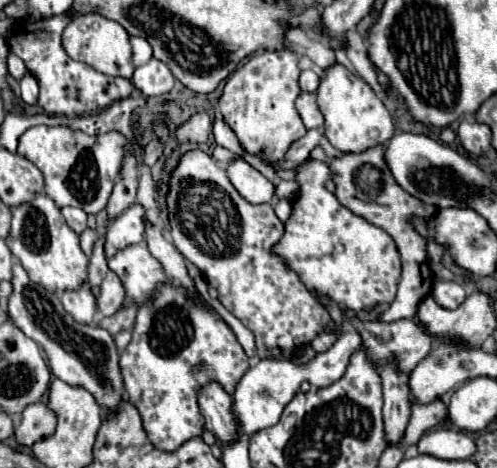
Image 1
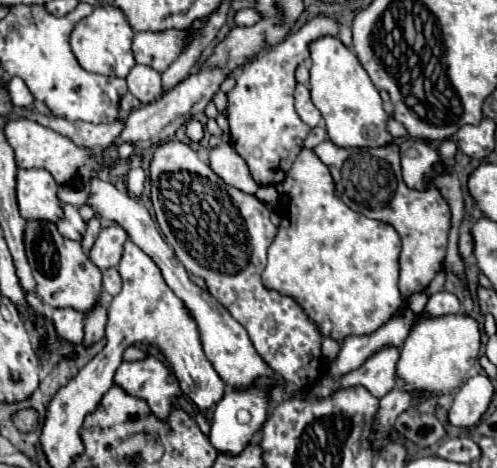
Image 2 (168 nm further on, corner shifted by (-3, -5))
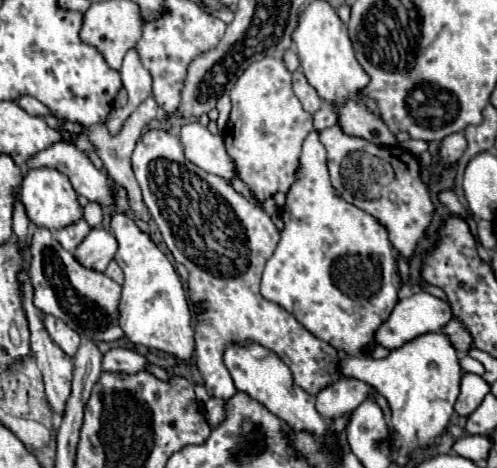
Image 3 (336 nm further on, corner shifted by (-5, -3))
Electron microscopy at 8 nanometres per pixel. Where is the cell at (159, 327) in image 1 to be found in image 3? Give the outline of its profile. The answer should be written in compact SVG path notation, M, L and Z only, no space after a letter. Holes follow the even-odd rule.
M112 348L110 352L104 354L102 368L108 372L118 372L118 374L138 374L140 370L148 368L148 362L142 354L134 350Z

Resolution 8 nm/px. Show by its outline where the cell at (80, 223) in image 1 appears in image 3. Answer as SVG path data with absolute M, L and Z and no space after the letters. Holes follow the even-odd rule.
M80 218L80 220L76 220L74 224L60 228L60 230L56 232L56 238L58 238L58 242L60 242L66 250L74 252L74 250L78 248L78 244L88 236L88 232L90 232L90 226L86 224L84 218Z

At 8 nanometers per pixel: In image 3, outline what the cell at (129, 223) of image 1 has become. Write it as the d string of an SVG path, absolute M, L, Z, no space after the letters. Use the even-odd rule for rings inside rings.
M92 228L84 242L76 248L74 256L80 260L82 266L104 272L106 266L114 260L118 250L118 242L112 232L102 228Z

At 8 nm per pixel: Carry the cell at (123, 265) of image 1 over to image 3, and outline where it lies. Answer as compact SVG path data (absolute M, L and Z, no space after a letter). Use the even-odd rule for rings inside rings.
M116 212L112 216L112 234L118 240L116 262L126 276L118 304L118 318L124 340L134 346L146 346L150 350L172 354L182 364L196 364L196 330L192 310L174 266L156 248L152 238L136 228L128 214Z

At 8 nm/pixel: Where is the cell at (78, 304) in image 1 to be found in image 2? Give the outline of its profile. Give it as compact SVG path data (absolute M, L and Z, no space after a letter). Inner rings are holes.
M58 308L52 312L52 324L56 328L58 338L68 344L80 344L84 336L84 316L74 312L72 308Z

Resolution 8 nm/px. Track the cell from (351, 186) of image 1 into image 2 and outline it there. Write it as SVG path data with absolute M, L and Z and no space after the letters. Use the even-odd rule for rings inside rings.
M324 140L314 148L316 156L330 168L330 174L336 184L340 200L374 220L382 220L400 234L402 252L400 252L400 292L406 296L422 292L432 278L442 268L446 256L448 230L450 230L450 206L440 196L440 192L426 184L426 190L412 190L402 180L400 152L396 144L382 148L340 148L330 140Z

